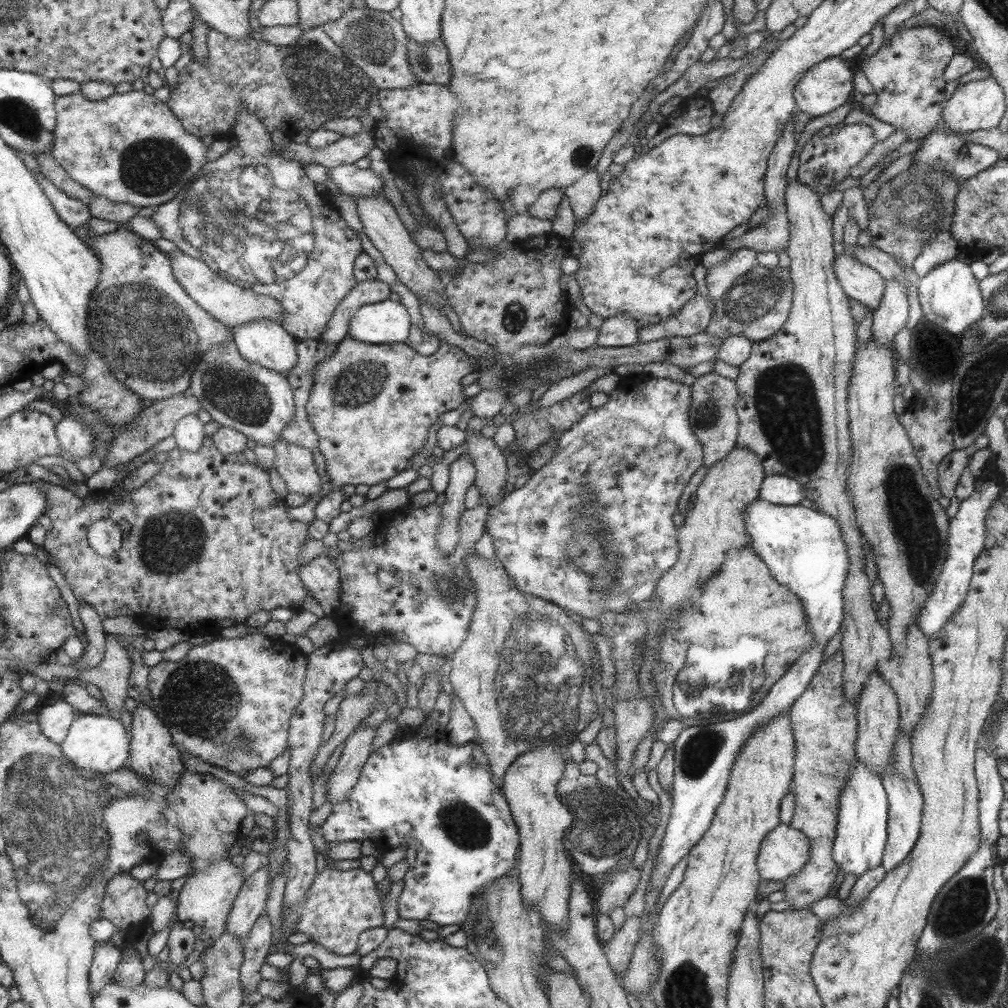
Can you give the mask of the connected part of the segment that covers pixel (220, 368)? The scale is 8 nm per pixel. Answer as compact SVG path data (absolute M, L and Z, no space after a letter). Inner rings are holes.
M232 338L223 345L214 345L201 356L188 391L222 427L230 428L256 440L260 446L274 446L281 434L294 422L296 396L288 377L277 370L264 368L246 360Z

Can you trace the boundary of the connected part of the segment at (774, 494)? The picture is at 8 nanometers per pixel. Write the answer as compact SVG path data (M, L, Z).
M766 474L761 484L760 498L777 505L800 505L800 501L805 498L805 491L793 477Z

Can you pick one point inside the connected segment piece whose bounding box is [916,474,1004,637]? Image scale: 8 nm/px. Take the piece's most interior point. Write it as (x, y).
(968, 530)

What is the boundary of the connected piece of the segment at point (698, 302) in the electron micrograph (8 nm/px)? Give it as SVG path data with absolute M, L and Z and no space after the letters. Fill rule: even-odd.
M696 295L681 311L658 324L651 324L640 330L638 343L649 343L664 338L689 337L704 333L713 320L715 299L706 301ZM713 304L713 305L712 305Z

